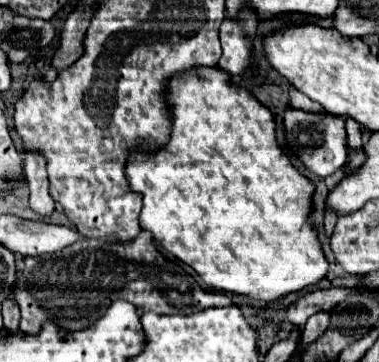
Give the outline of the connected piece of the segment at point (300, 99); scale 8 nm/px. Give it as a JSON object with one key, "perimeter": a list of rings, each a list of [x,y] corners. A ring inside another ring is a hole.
{"perimeter":[[[289,89],[289,101],[291,101],[291,107],[297,107],[297,109],[303,109],[303,111],[311,111],[311,113],[315,113],[315,111],[325,111],[319,103],[315,103],[315,101],[311,101],[307,95],[303,95],[301,91],[297,91],[297,89]]]}

